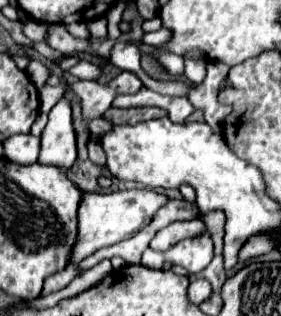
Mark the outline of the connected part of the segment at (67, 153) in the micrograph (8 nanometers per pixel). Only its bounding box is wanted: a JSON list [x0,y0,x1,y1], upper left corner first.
[38,97,76,169]

